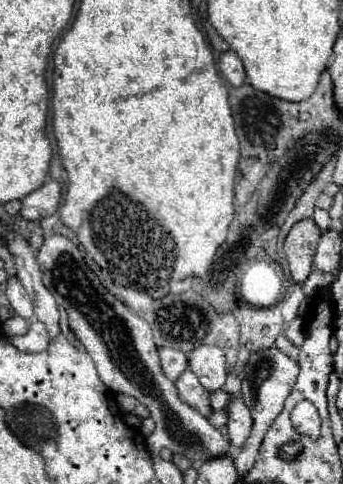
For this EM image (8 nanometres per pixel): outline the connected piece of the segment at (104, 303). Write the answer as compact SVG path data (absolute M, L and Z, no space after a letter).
M49 235L37 251L37 261L43 267L43 285L55 295L57 305L65 307L69 327L95 361L101 381L113 393L127 393L151 411L157 441L147 445L149 453L157 457L161 449L171 449L187 459L195 459L195 463L201 463L201 459L209 461L211 457L227 455L229 443L225 437L207 421L207 417L183 403L175 385L163 375L151 325L135 311L129 311L125 303L101 285L97 275L85 265L79 247L63 235Z

